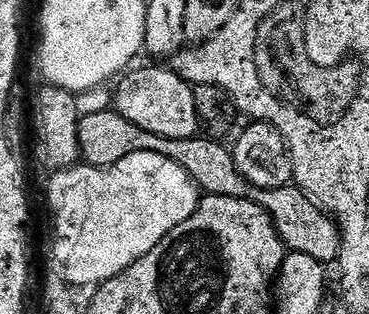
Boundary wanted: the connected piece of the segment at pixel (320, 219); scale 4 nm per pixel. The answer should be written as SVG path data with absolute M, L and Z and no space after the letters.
M110 110L82 117L79 123L79 147L84 164L102 169L119 163L119 159L127 159L127 155L135 151L155 151L159 155L167 155L167 159L179 163L179 167L187 171L187 175L202 194L210 197L238 197L262 205L273 220L273 226L277 228L288 252L311 255L311 259L322 263L336 262L337 255L341 252L341 231L337 228L337 222L292 183L278 189L260 189L247 183L247 179L243 179L243 175L239 175L235 167L232 152L221 145L224 144L220 140L206 139L201 135L187 139L167 139L151 135L151 131L137 127L120 113Z

